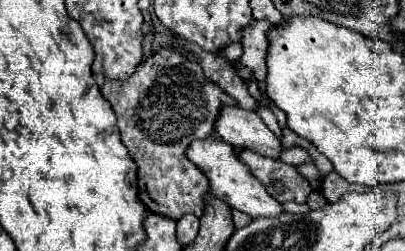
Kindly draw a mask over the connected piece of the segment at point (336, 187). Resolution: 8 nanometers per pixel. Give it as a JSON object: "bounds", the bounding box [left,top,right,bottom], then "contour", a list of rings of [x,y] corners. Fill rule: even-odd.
{"bounds":[321,171,361,203],"contour":[[[331,171],[327,177],[323,177],[323,185],[321,185],[321,193],[329,203],[339,201],[345,193],[349,191],[361,191],[359,185],[347,183],[343,177],[339,177],[335,171]]]}

